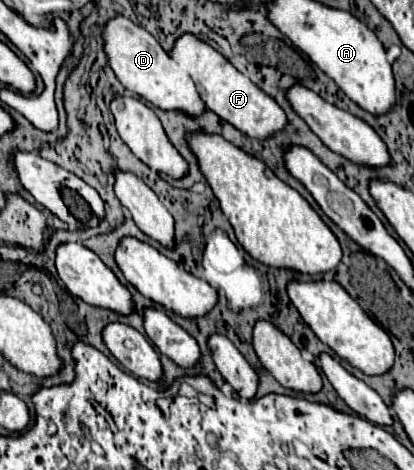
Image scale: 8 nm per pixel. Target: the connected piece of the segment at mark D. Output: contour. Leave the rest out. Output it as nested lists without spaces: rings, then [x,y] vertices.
[[[115,16],[107,22],[103,38],[109,66],[127,90],[139,94],[161,110],[179,110],[191,118],[197,118],[205,112],[205,102],[197,92],[197,84],[171,60],[171,56],[147,30],[143,30],[125,16]]]

